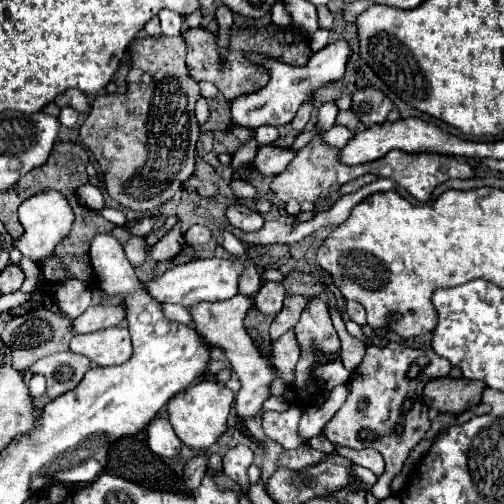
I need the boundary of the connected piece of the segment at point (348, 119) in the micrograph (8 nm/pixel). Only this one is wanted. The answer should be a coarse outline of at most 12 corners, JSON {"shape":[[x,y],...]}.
{"shape":[[341,110],[335,124],[349,128],[353,134],[363,130],[351,110]]}

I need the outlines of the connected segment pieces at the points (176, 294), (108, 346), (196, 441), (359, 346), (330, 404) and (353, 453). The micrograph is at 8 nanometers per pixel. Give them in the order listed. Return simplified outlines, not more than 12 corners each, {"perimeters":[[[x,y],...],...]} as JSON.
{"perimeters":[[[243,258],[173,266],[141,282],[159,304],[239,294]],[[125,326],[75,334],[69,348],[99,366],[133,354]],[[201,380],[167,404],[179,440],[211,448],[227,430],[235,394]],[[337,308],[333,326],[341,340],[341,362],[349,372],[361,364],[367,346],[349,336]],[[349,384],[331,390],[321,406],[309,406],[299,422],[303,438],[319,436],[343,406]],[[335,446],[335,454],[375,476],[385,470],[383,456],[375,450]]]}

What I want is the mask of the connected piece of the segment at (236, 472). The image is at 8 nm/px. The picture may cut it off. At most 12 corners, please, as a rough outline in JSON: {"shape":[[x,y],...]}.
{"shape":[[249,446],[229,448],[223,472],[239,484],[249,498],[247,468],[253,464]]}

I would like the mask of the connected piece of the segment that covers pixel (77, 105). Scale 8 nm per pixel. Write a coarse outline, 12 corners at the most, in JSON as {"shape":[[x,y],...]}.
{"shape":[[73,88],[57,96],[57,102],[85,110],[87,98]]}

